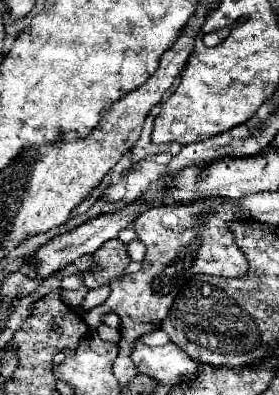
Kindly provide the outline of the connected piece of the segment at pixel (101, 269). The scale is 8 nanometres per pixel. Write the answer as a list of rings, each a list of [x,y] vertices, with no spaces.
[[[113,239],[113,241],[107,241],[105,245],[101,245],[93,253],[93,257],[95,257],[95,265],[91,267],[91,271],[81,273],[83,285],[87,289],[97,289],[101,285],[109,285],[111,279],[125,273],[125,267],[131,261],[127,255],[127,245],[121,243],[119,239]]]

